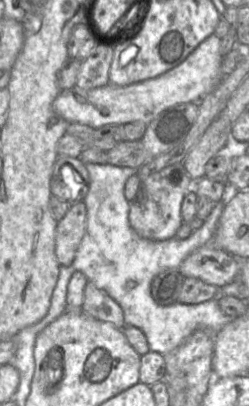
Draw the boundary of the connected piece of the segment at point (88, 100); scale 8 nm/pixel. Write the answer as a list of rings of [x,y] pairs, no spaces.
[[[212,34],[190,53],[187,58],[164,74],[127,86],[108,83],[105,86],[82,89],[77,86],[62,90],[53,102],[54,111],[68,123],[81,123],[94,129],[104,125],[124,125],[141,121],[149,124],[165,109],[187,102],[199,102],[222,81],[220,52],[221,39]]]

